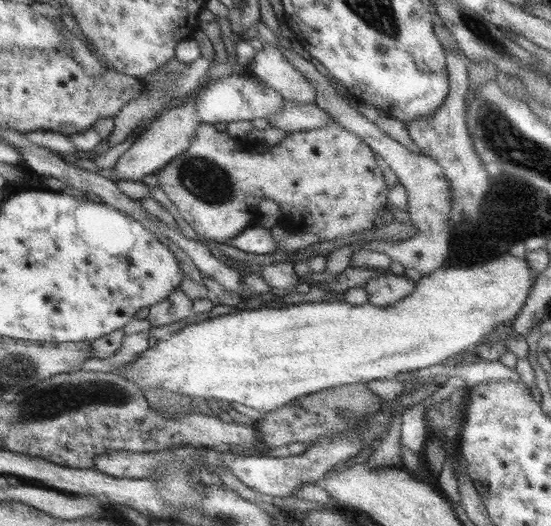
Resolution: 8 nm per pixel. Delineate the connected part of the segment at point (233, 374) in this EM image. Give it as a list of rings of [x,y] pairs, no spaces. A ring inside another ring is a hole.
[[[510,253],[480,266],[436,269],[416,282],[410,295],[394,305],[382,307],[366,302],[351,305],[346,301],[287,301],[284,308],[251,306],[237,313],[220,315],[188,324],[156,346],[146,349],[126,364],[121,376],[142,389],[164,389],[188,397],[236,401],[268,414],[300,398],[328,388],[364,383],[372,379],[393,378],[401,371],[415,371],[442,361],[460,351],[484,342],[493,329],[505,321],[513,321],[524,307],[532,289],[527,258]]]

